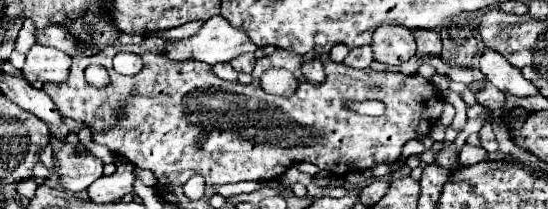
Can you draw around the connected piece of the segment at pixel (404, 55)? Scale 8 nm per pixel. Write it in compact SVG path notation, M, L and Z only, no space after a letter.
M380 25L372 33L372 53L384 65L402 65L416 55L414 35L402 25Z

